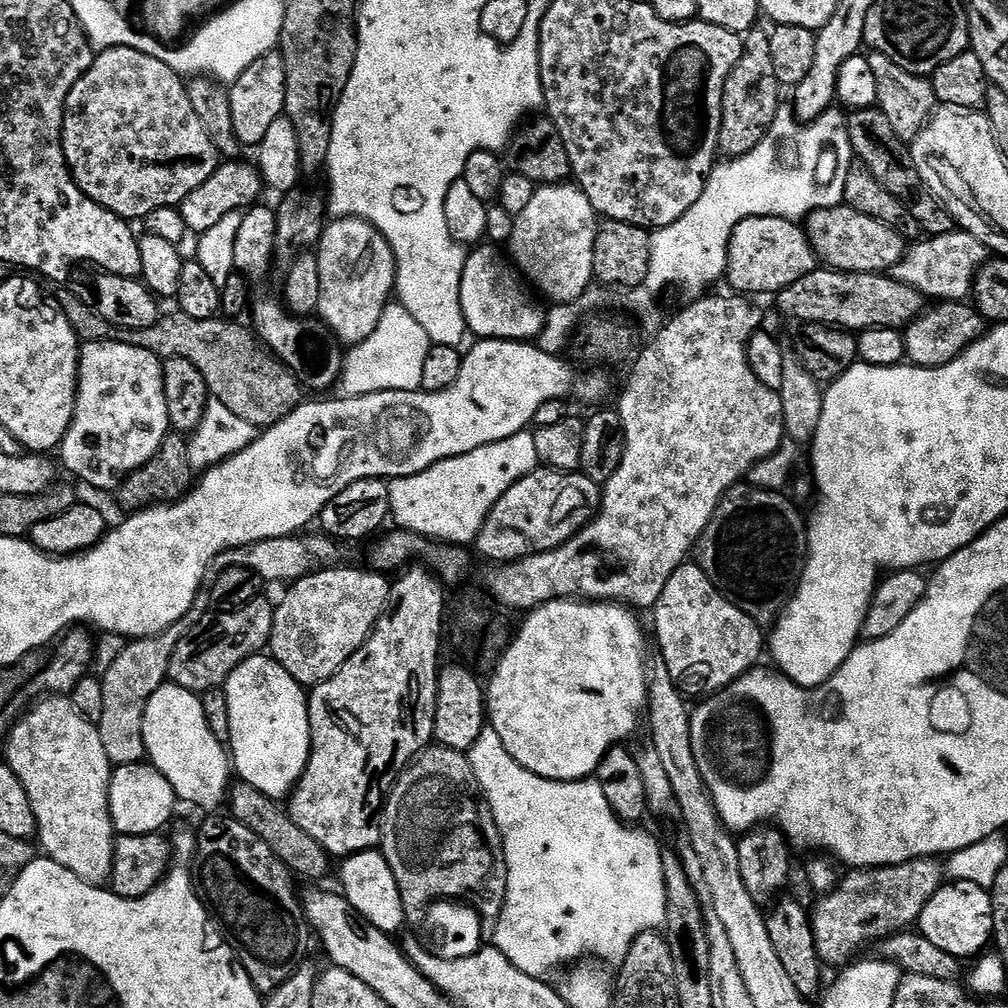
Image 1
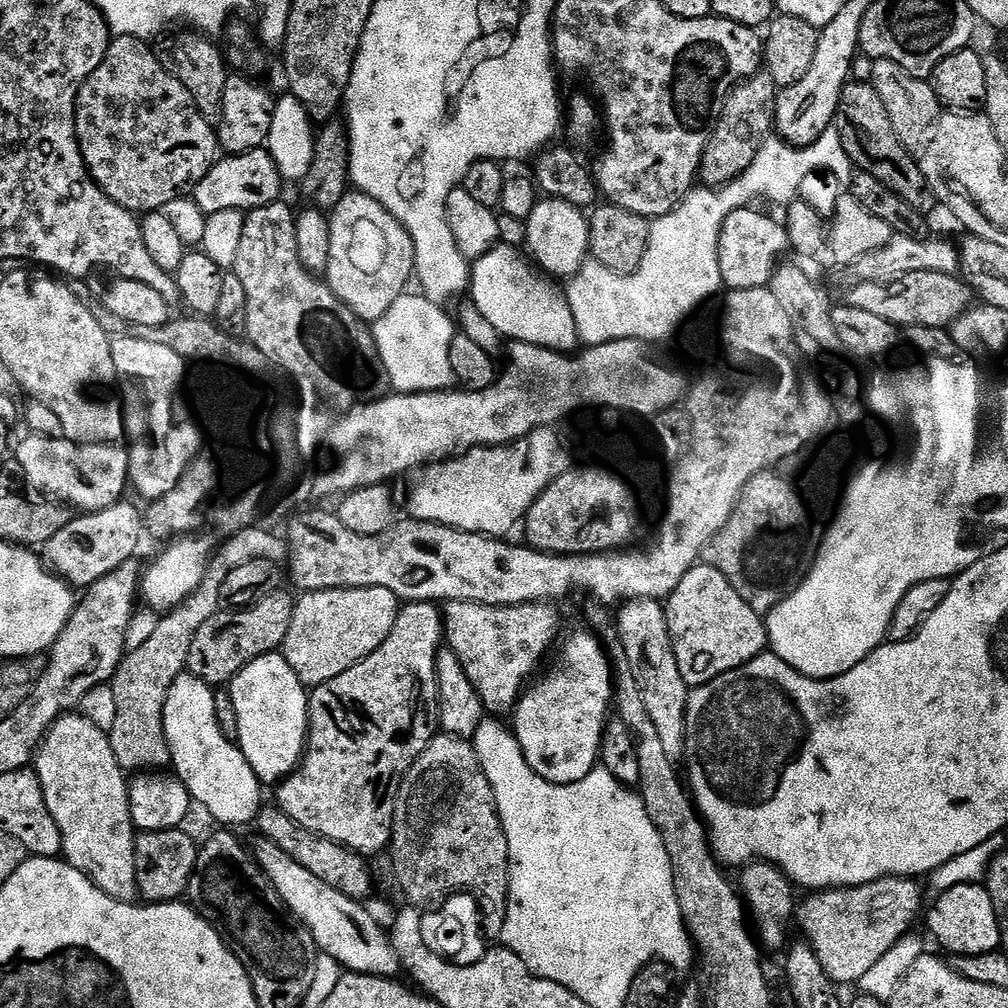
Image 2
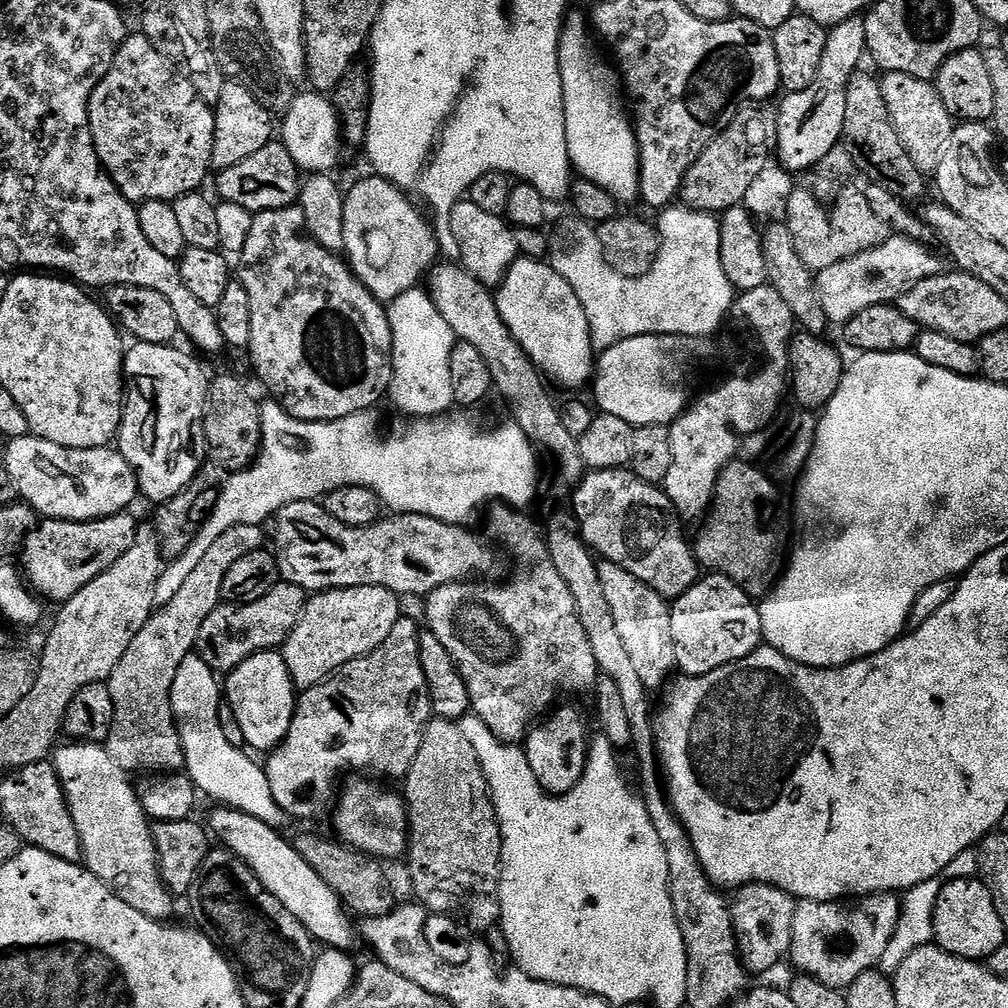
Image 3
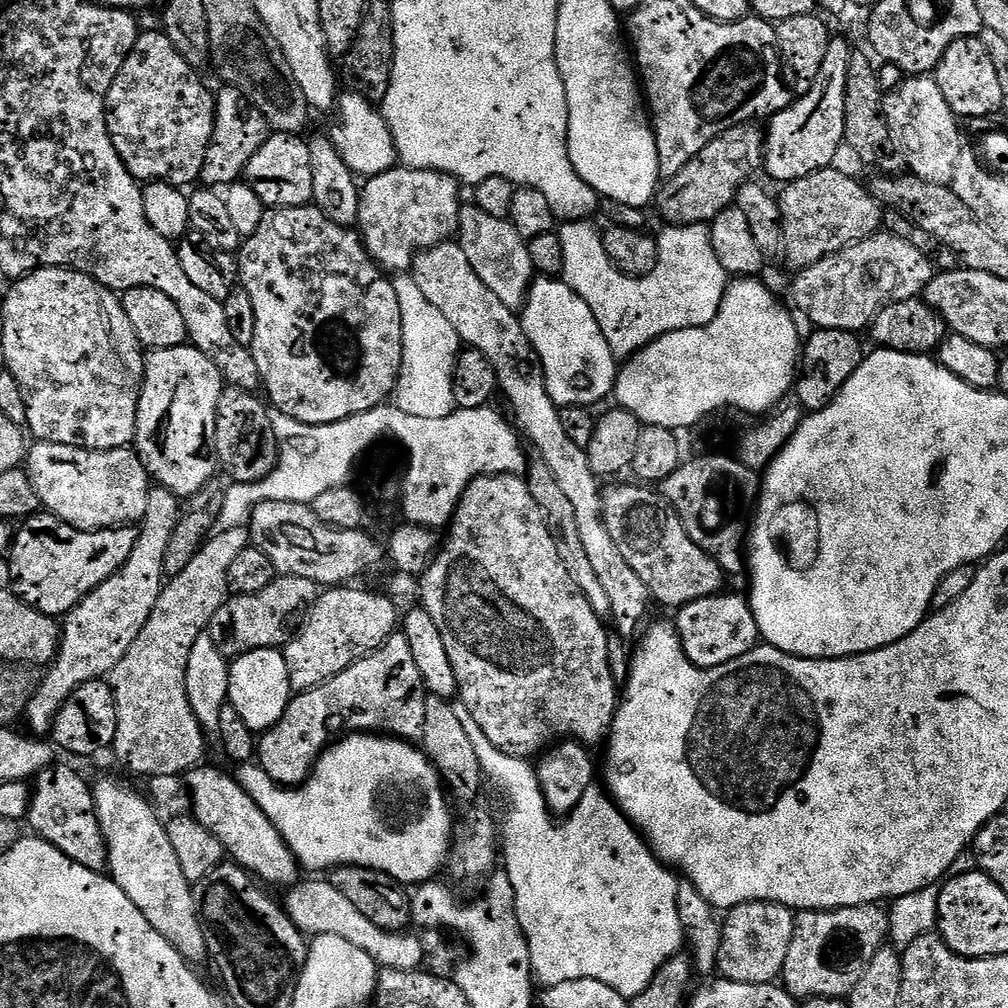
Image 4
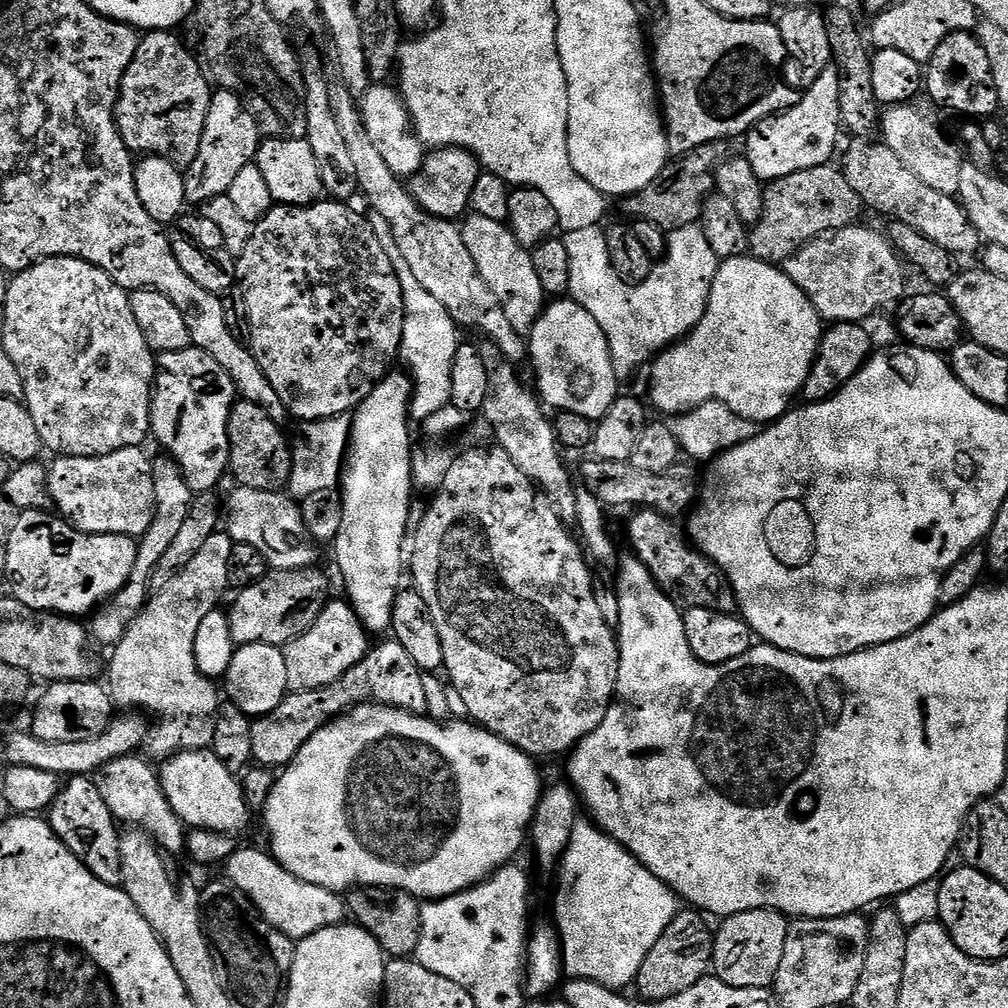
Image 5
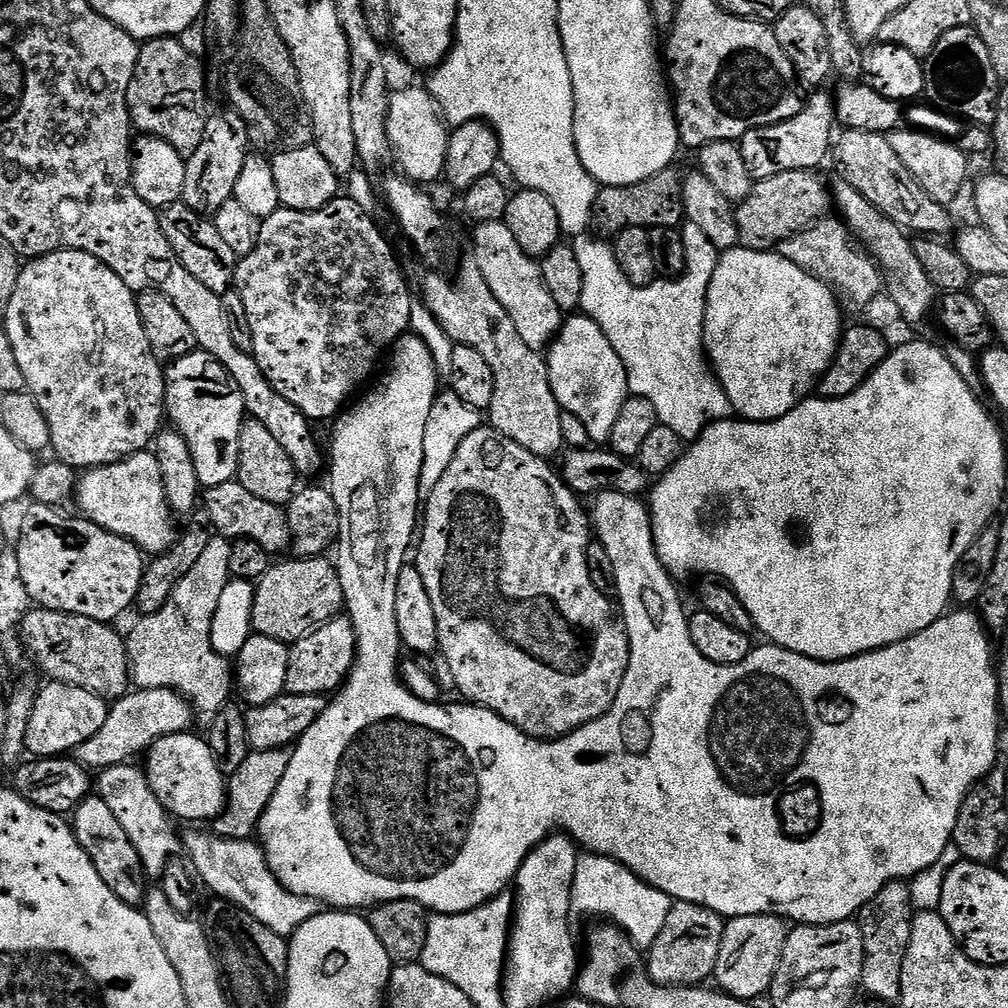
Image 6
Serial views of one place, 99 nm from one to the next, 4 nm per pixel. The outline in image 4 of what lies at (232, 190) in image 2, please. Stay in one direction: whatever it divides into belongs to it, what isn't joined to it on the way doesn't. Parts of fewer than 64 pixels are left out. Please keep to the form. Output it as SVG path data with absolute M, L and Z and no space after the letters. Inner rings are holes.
M272 132L258 154L250 158L243 179L254 190L264 204L265 209L302 208L312 204L314 176L310 166L309 141L305 137L291 132Z

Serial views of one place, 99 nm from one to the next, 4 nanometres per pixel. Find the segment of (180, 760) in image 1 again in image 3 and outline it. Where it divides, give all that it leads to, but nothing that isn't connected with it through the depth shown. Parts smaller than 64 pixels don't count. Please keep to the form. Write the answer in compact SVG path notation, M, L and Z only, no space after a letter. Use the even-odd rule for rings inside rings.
M195 654L188 655L182 666L178 666L178 674L174 674L172 713L182 742L186 774L197 789L203 795L205 792L210 799L216 800L212 802L217 805L227 806L267 824L280 826L280 823L285 823L286 817L270 794L270 782L263 767L259 763L256 765L247 751L241 750L237 745L228 744L226 734L222 734L222 684L216 680L219 680L217 673Z

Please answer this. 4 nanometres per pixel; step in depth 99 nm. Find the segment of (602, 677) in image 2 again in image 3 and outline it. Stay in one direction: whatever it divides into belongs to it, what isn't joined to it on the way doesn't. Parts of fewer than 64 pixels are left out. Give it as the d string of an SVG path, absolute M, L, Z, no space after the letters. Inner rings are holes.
M559 708L543 717L529 731L522 744L530 762L530 770L534 770L534 778L538 778L545 792L554 796L568 792L580 781L590 747L590 736L587 726L584 725L583 714L576 708Z

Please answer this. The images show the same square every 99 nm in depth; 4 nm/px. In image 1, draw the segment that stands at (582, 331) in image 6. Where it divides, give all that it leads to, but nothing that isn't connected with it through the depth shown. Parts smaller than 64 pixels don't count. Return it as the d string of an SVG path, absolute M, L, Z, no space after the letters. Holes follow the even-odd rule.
M496 246L484 247L467 253L460 279L460 305L467 331L471 335L473 332L473 337L486 340L535 341L544 330L545 309L535 308L524 301L521 277L500 261L501 249Z

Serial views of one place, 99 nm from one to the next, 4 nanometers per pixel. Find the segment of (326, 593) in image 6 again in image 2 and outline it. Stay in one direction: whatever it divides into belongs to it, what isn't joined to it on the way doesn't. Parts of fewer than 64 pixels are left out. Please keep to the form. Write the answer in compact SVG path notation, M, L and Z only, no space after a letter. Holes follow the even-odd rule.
M269 591L267 594L245 603L248 604L245 608L232 606L229 612L219 610L215 612L212 617L206 618L204 622L197 625L196 632L193 633L192 641L188 648L187 671L191 672L193 676L197 676L199 680L205 680L208 684L224 686L231 681L233 676L238 675L254 658L258 658L267 652L277 651L286 636L286 630L288 629L290 618L292 617L292 605L294 600L293 597L288 597L284 592L271 592L272 591Z

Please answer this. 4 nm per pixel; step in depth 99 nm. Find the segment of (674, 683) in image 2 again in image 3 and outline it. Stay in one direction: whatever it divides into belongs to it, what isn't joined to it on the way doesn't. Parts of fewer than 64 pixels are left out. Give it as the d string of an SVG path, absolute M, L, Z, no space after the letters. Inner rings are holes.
M601 559L596 569L602 582L602 591L606 594L606 602L610 605L610 614L614 614L618 635L622 637L622 646L628 651L637 674L642 677L642 686L656 690L664 683L667 685L668 675L677 671L674 638L670 634L672 610L669 601L650 590L646 582L638 582L638 578L634 578L634 574L630 574L620 564Z

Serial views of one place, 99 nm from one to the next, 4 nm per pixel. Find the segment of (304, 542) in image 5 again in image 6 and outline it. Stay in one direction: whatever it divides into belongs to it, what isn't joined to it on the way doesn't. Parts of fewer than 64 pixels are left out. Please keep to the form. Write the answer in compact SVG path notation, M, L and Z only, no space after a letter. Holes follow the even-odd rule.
M236 480L207 489L202 496L202 512L203 508L208 515L207 523L221 537L227 537L230 541L258 542L258 546L262 546L262 550L270 554L276 554L289 547L287 511L281 505L262 502L258 494L250 494L250 490L246 490L246 486L242 486Z

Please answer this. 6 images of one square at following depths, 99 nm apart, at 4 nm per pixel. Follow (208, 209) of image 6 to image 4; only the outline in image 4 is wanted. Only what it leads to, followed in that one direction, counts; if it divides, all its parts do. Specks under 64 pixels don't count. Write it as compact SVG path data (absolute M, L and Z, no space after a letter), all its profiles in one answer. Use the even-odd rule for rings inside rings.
M224 86L221 89L221 92L215 93L214 134L206 150L206 162L202 162L199 179L201 185L212 190L220 190L237 183L243 177L250 158L258 154L258 146L262 146L262 142L266 142L270 135L264 115L237 88Z

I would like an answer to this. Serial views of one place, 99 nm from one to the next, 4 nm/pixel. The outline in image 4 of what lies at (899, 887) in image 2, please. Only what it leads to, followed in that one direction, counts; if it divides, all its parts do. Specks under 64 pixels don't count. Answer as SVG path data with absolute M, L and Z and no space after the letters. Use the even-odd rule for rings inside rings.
M880 904L800 912L796 916L794 938L790 938L790 950L786 953L783 987L800 1002L814 996L847 997L858 978L862 978L866 966L870 966L870 958L885 947L888 939L888 913Z

